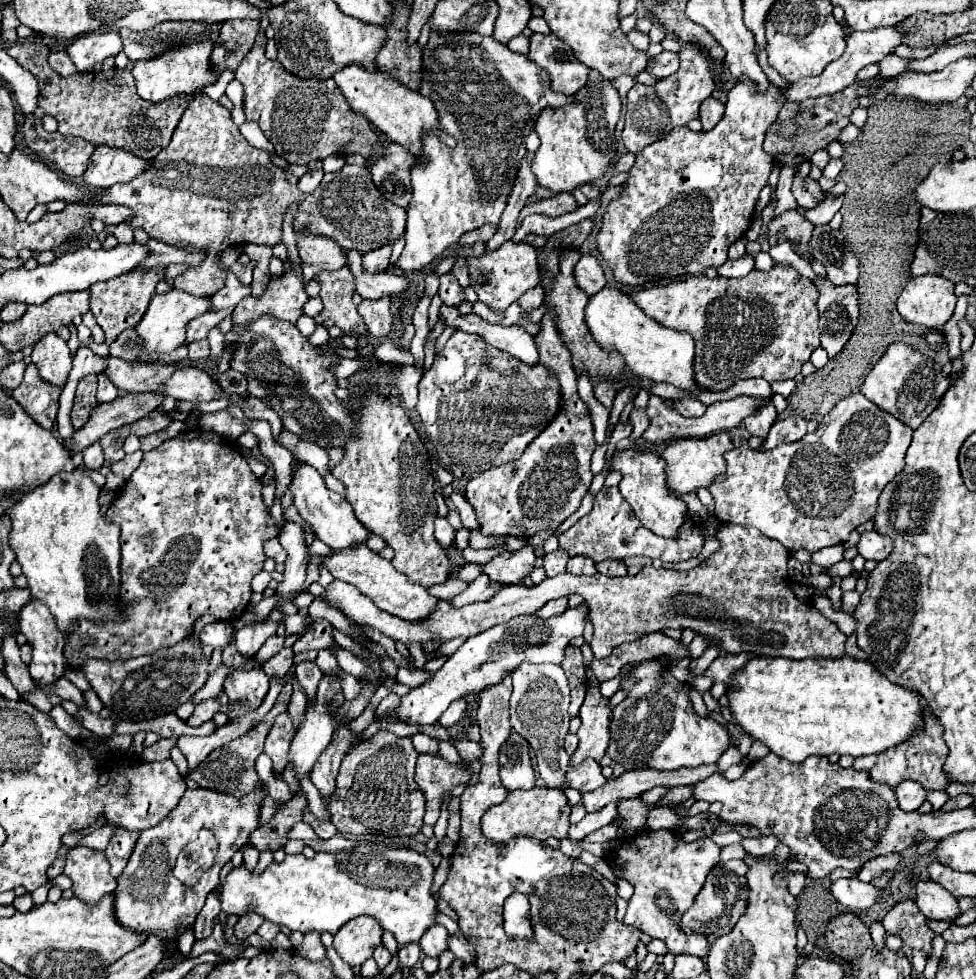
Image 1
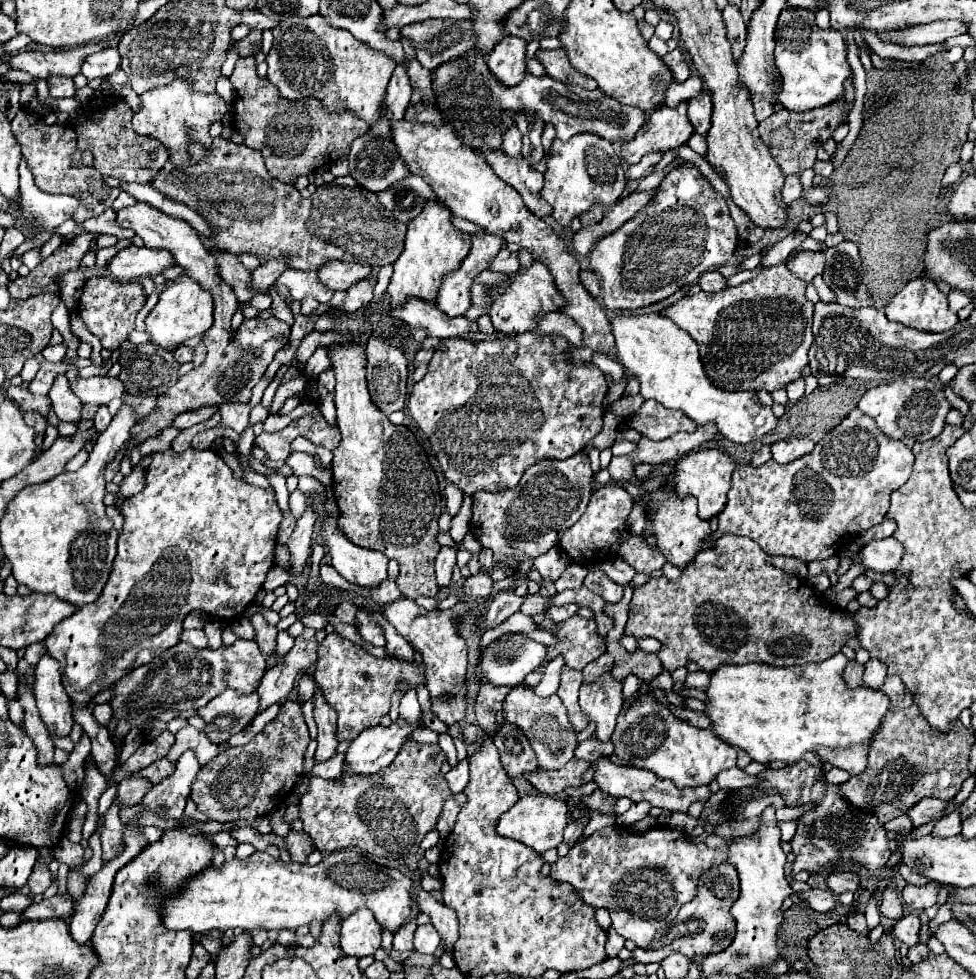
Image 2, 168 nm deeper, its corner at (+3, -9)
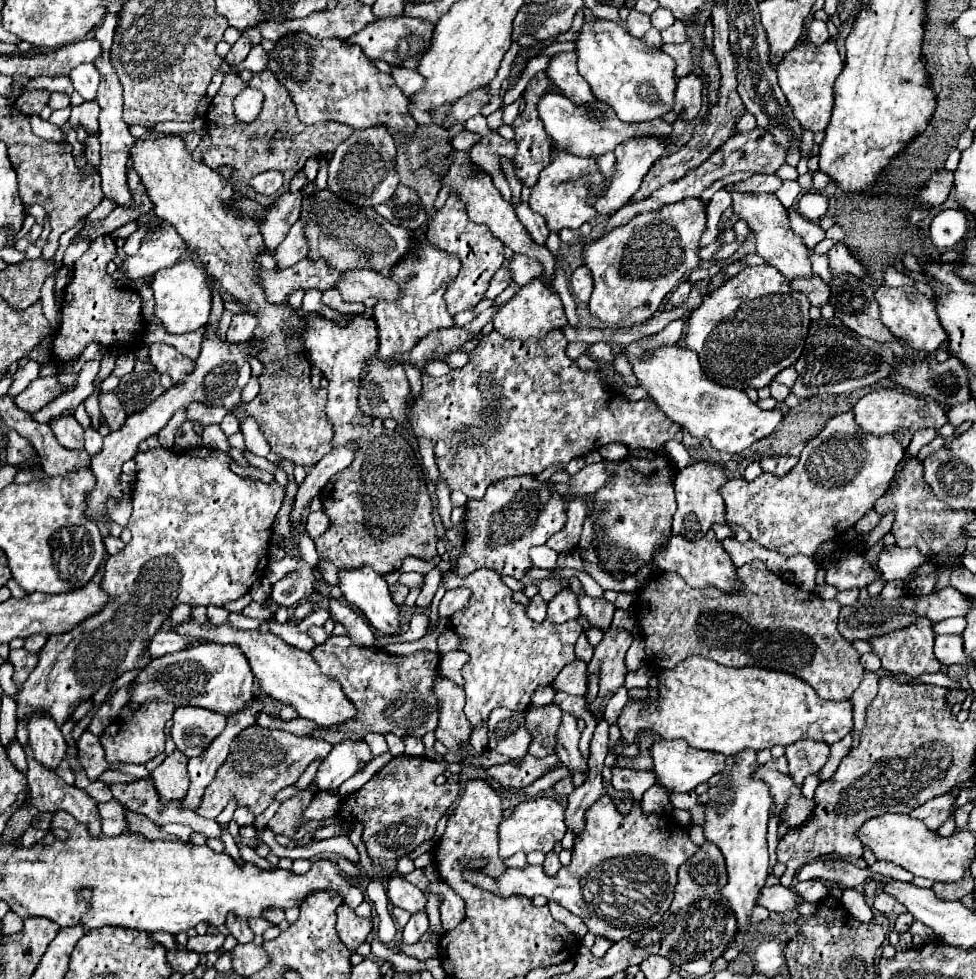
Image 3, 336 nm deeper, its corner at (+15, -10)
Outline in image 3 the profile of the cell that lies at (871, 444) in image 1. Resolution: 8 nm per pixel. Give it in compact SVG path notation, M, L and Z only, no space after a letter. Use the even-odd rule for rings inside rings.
M851 411L841 413L833 417L825 425L825 429L805 445L799 463L787 475L777 477L771 473L761 473L751 483L745 479L729 479L721 487L721 495L725 499L725 523L729 527L733 525L743 527L753 541L785 557L793 555L813 557L821 543L847 531L867 511L873 509L875 501L889 489L889 481L895 475L897 463L903 459L903 453L905 449L893 435L885 437L869 435L855 423Z

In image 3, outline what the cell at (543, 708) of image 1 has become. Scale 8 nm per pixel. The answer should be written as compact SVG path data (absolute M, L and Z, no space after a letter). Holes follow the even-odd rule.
M549 703L545 707L529 707L523 713L525 729L533 735L529 755L533 757L547 757L557 753L557 731L561 727L561 709L555 703Z

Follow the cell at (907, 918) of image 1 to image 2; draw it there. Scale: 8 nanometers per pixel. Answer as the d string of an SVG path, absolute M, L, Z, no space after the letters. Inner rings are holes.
M909 914L909 916L903 916L901 920L897 920L895 928L891 930L893 938L907 944L907 946L915 946L919 942L919 916L917 914Z

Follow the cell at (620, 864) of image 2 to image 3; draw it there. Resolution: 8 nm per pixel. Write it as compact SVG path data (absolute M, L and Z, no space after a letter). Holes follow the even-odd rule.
M603 795L585 813L585 829L581 831L581 835L577 835L577 841L571 851L571 863L567 867L561 867L555 875L549 877L543 871L543 867L527 865L525 869L505 871L505 875L501 875L501 879L489 879L479 873L465 873L465 879L469 879L471 883L477 883L483 889L495 891L501 897L509 897L513 893L515 895L519 893L525 897L543 895L543 897L547 897L547 901L555 901L561 907L569 909L573 915L581 917L593 935L603 935L611 943L617 943L617 941L629 937L633 931L653 925L655 921L659 921L665 915L665 911L671 905L673 887L677 883L677 869L681 867L681 863L685 863L689 857L693 857L697 853L697 849L699 847L691 843L689 833L679 823L675 823L671 817L665 817L665 815L663 817L661 815L645 817L641 813L639 803L633 805L629 815L623 815L615 809L609 795Z

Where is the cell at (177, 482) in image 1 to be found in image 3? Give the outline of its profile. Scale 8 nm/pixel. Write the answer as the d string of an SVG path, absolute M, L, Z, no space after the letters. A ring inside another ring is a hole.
M155 447L147 453L139 451L133 459L137 463L137 483L131 497L133 515L127 523L133 537L103 567L101 589L109 595L109 601L99 613L87 617L71 631L47 639L37 653L37 667L17 695L17 717L29 717L33 711L47 709L61 727L77 705L89 701L99 687L113 683L125 671L143 669L149 663L149 639L169 619L173 607L179 603L223 607L245 595L265 573L271 525L285 495L283 487L239 477L229 469L231 457L227 453L207 447L199 447L199 451L187 449L183 453Z

